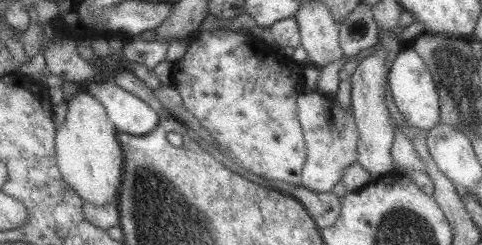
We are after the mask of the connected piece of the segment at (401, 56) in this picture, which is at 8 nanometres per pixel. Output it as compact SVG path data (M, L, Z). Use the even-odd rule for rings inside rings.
M406 47L396 53L386 78L385 82L389 85L394 104L404 117L406 124L418 130L428 131L441 122L436 86L432 82L432 76L426 64L411 47Z

